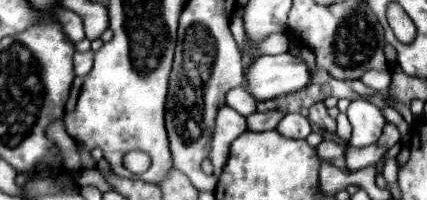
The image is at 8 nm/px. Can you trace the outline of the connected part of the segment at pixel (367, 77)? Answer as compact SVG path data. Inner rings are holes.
M369 70L362 78L361 81L370 86L375 91L388 91L391 83L390 71L376 71Z

